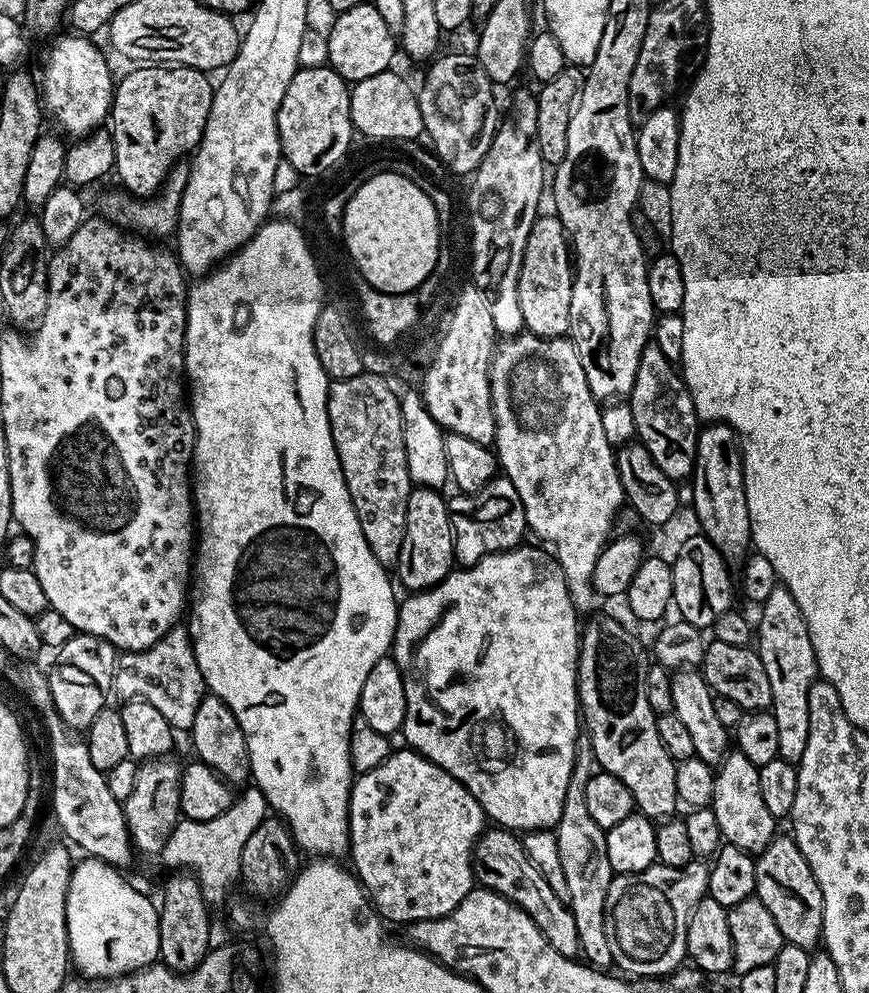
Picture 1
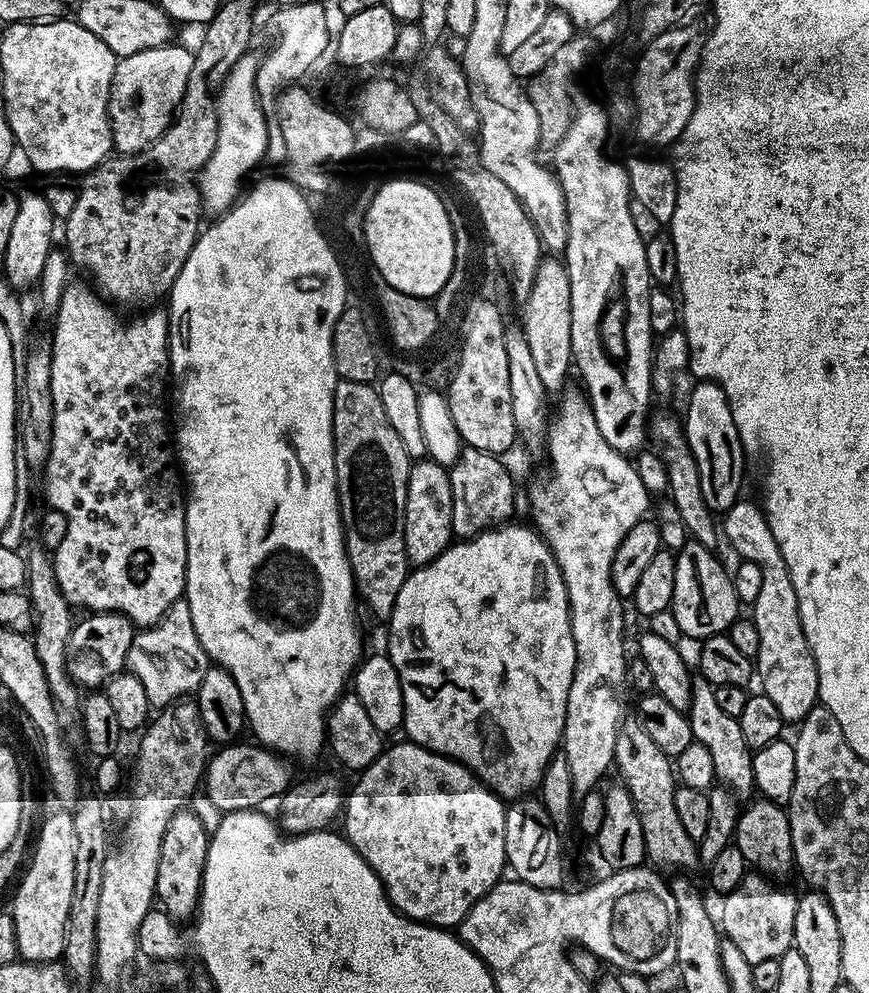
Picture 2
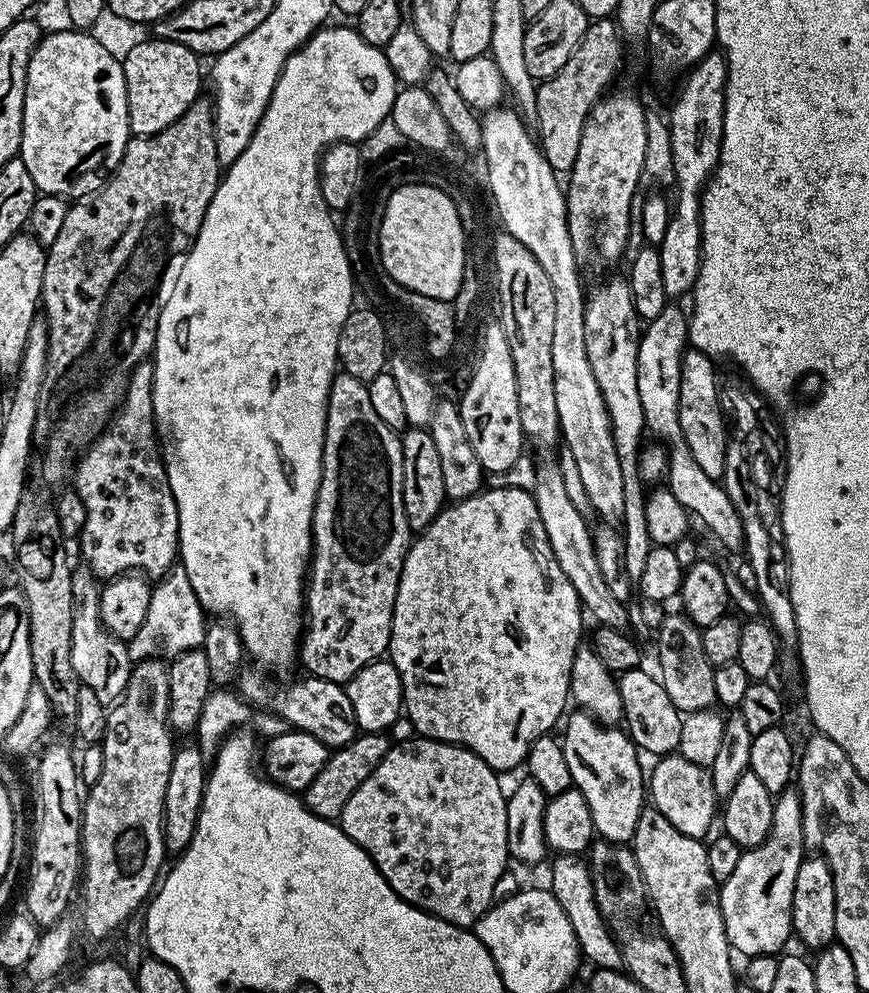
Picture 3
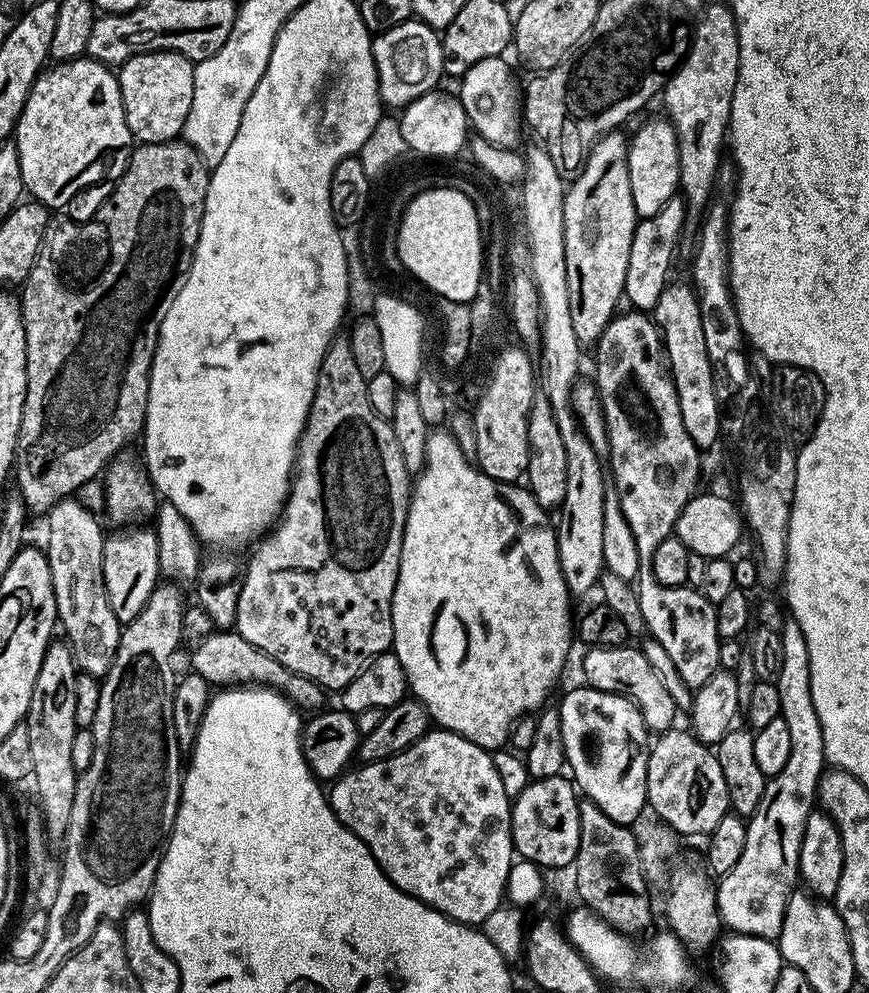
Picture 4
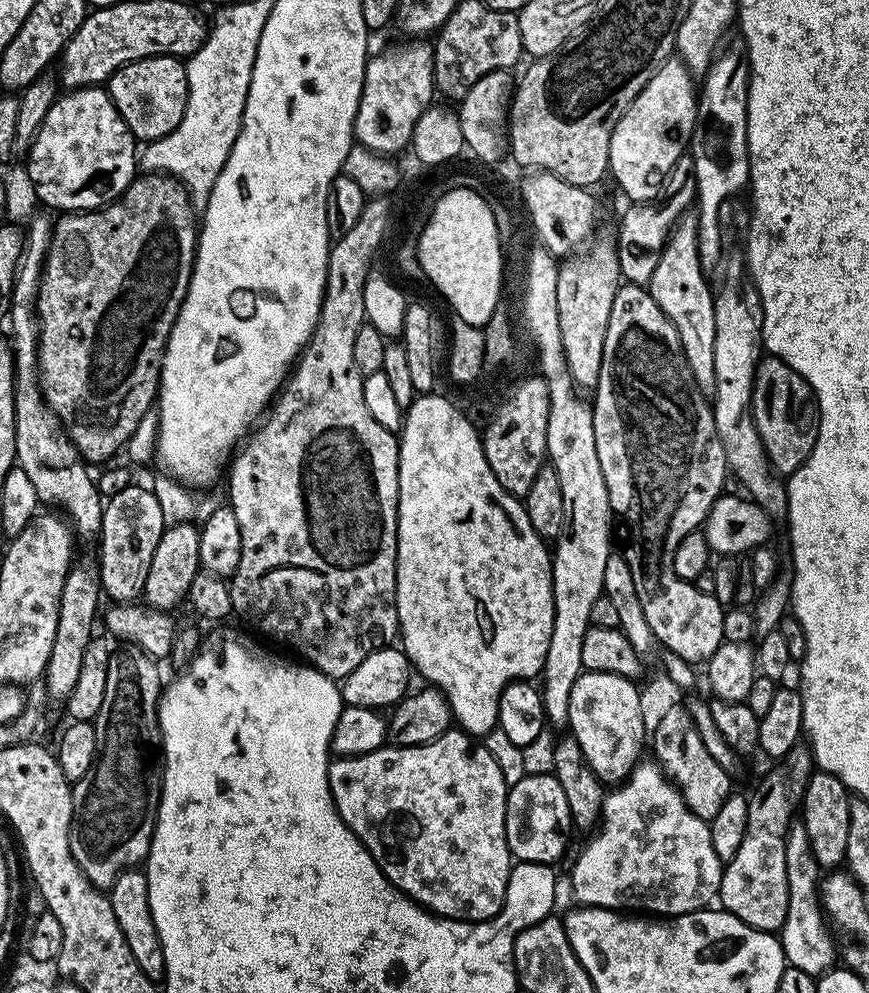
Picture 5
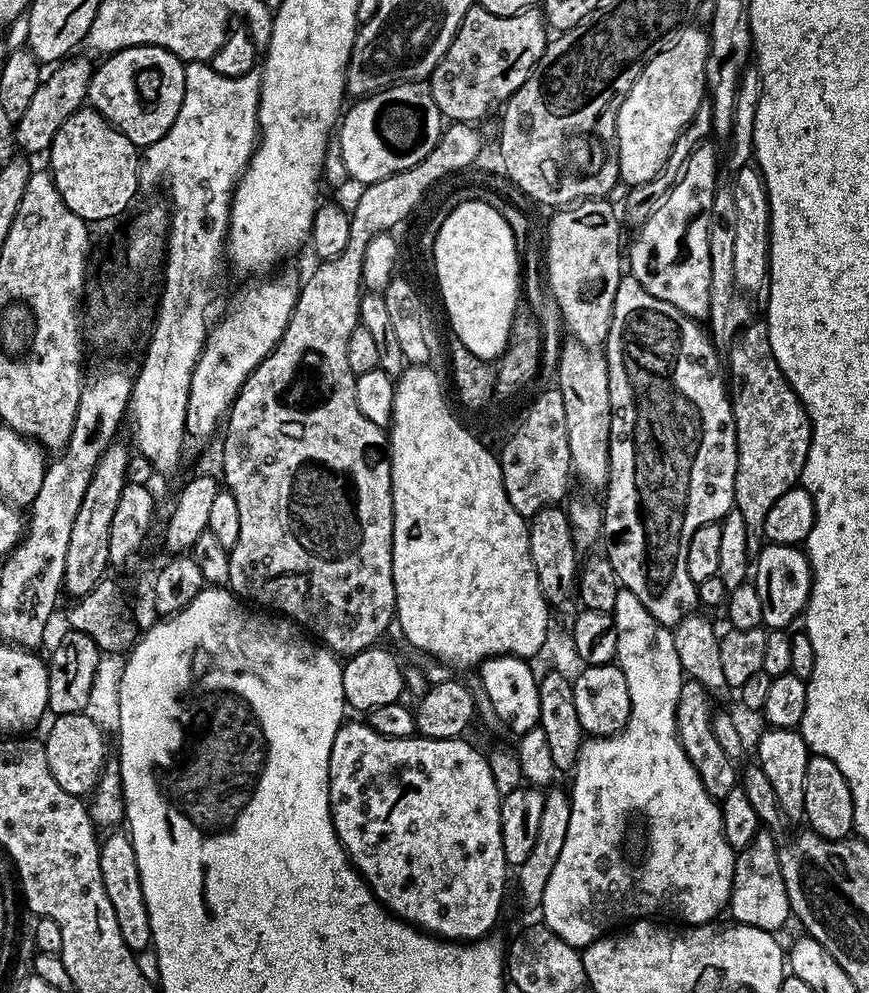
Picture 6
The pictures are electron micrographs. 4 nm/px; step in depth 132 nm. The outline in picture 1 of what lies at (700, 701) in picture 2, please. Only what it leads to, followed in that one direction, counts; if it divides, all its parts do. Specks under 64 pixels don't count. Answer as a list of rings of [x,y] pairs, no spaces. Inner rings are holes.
[[[738,750],[729,751],[715,769],[714,794],[710,805],[714,818],[718,818],[718,830],[721,837],[735,848],[743,852],[758,854],[777,835],[777,817],[766,810],[766,801],[762,799],[762,790],[758,790],[758,774],[760,773],[754,762],[746,758]]]

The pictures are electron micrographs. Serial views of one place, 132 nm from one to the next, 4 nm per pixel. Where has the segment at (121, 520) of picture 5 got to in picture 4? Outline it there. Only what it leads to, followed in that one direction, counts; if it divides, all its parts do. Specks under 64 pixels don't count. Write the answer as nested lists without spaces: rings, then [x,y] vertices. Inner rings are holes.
[[[140,526],[119,531],[122,533],[114,536],[109,535],[103,544],[103,582],[111,609],[121,625],[128,624],[141,613],[160,580],[157,536],[153,529],[142,528]]]

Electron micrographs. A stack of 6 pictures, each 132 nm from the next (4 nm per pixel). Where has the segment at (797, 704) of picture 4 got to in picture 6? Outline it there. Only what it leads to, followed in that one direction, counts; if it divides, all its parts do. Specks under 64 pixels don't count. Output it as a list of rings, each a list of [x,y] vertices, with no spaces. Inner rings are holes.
[[[768,830],[757,832],[750,846],[736,852],[736,865],[732,879],[732,899],[730,901],[731,919],[737,924],[754,926],[758,930],[766,930],[773,934],[790,920],[792,907],[786,894],[786,882],[779,869],[778,840]]]

